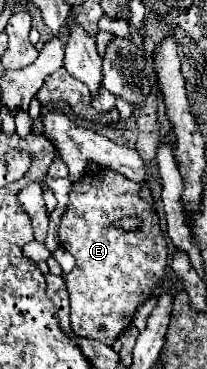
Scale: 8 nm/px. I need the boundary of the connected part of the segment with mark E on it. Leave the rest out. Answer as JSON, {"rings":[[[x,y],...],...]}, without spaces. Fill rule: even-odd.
{"rings":[[[96,170],[84,174],[80,182],[72,184],[68,194],[68,204],[60,220],[58,242],[64,250],[68,250],[76,258],[76,266],[70,274],[64,276],[68,292],[70,292],[70,326],[78,338],[100,340],[108,346],[132,324],[132,316],[138,306],[142,306],[154,292],[154,288],[164,278],[168,244],[160,228],[160,220],[156,210],[146,204],[140,196],[140,184],[128,180],[126,176],[110,170]],[[122,216],[138,216],[142,218],[142,226],[138,232],[124,232],[116,226]]]}

